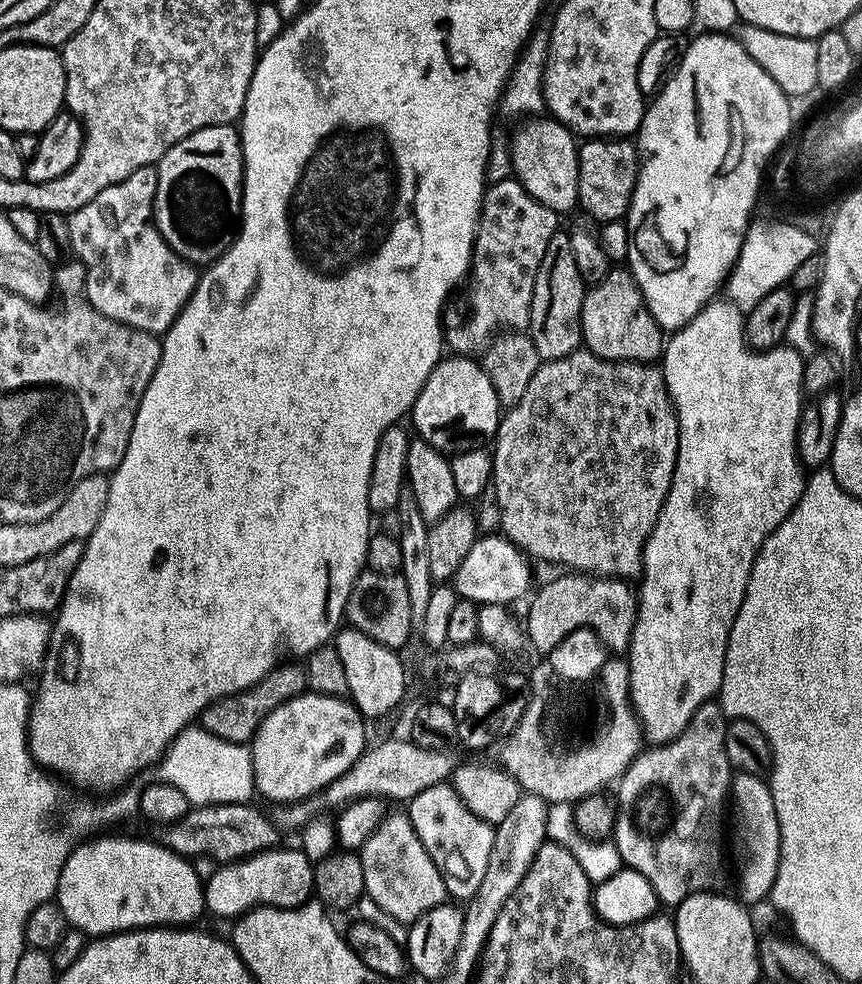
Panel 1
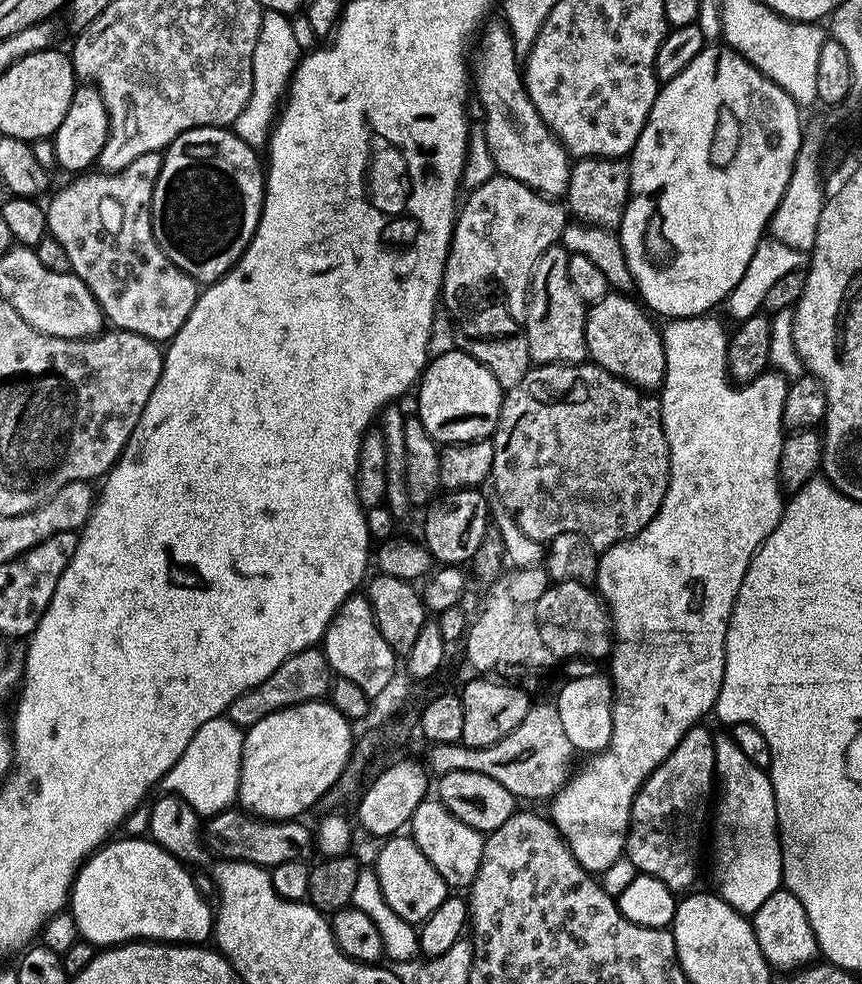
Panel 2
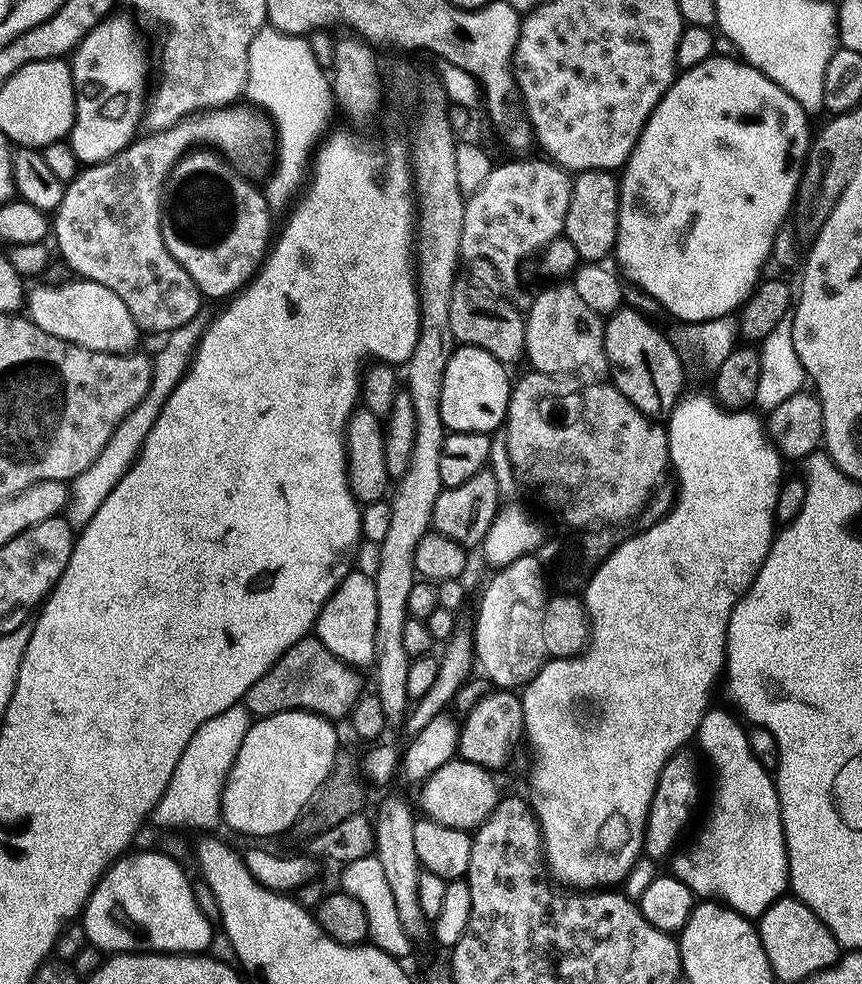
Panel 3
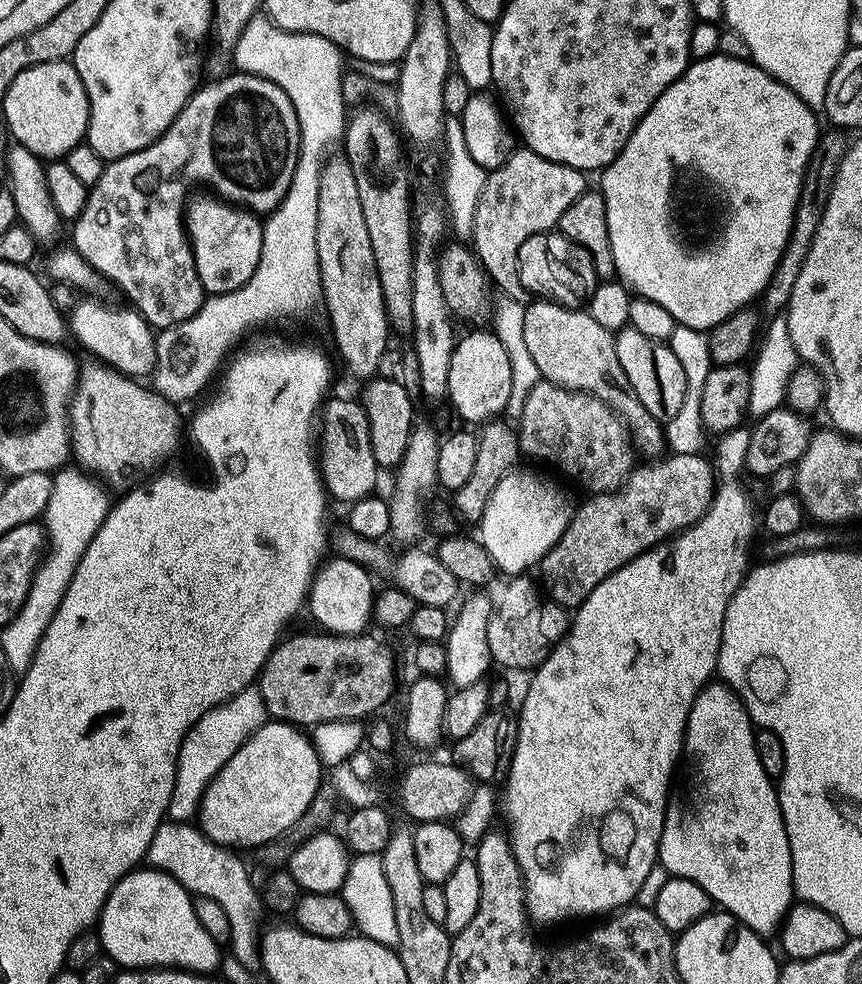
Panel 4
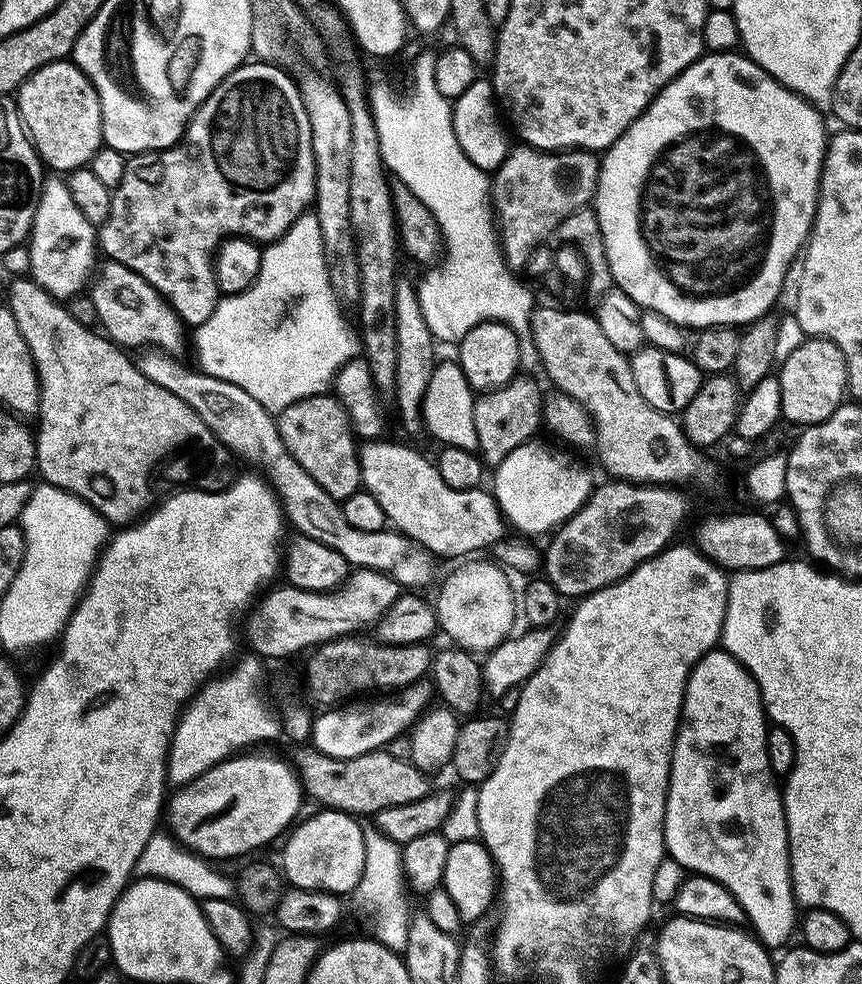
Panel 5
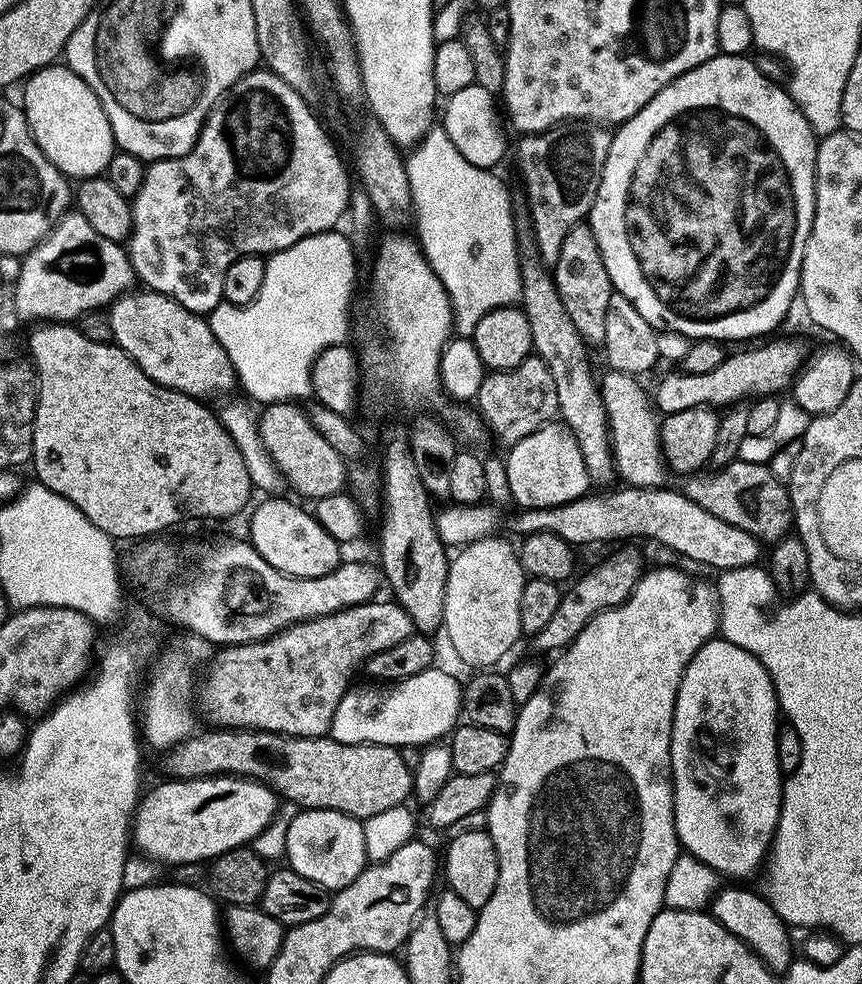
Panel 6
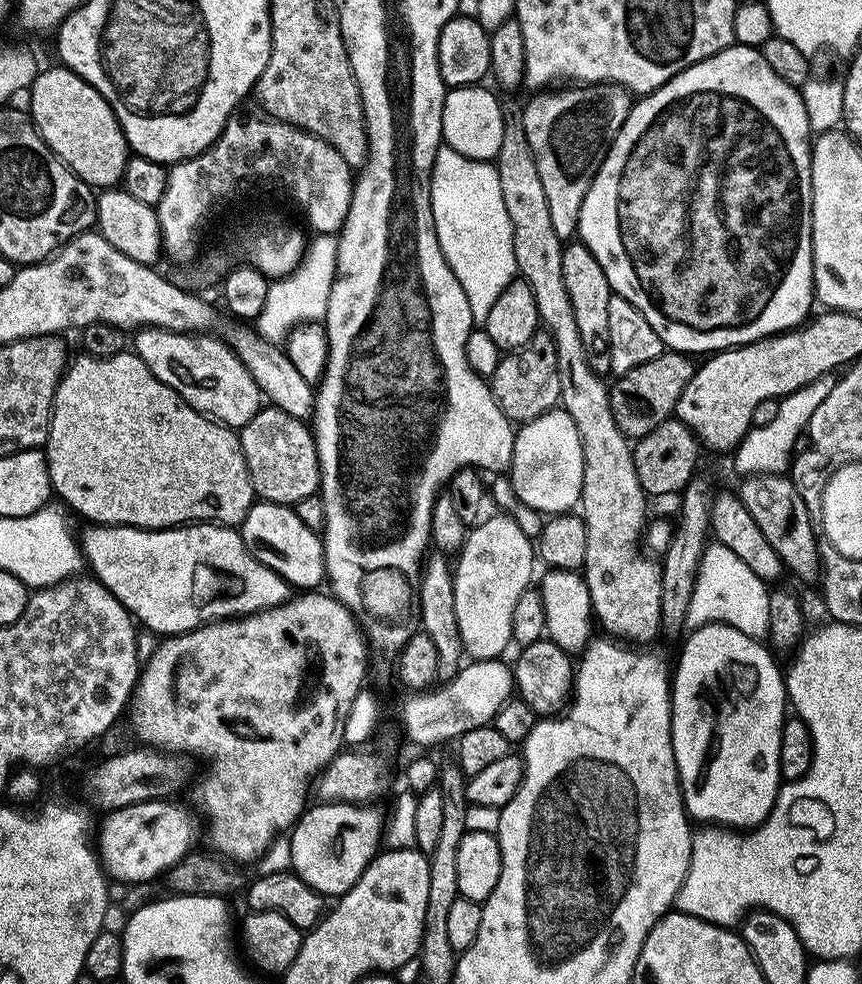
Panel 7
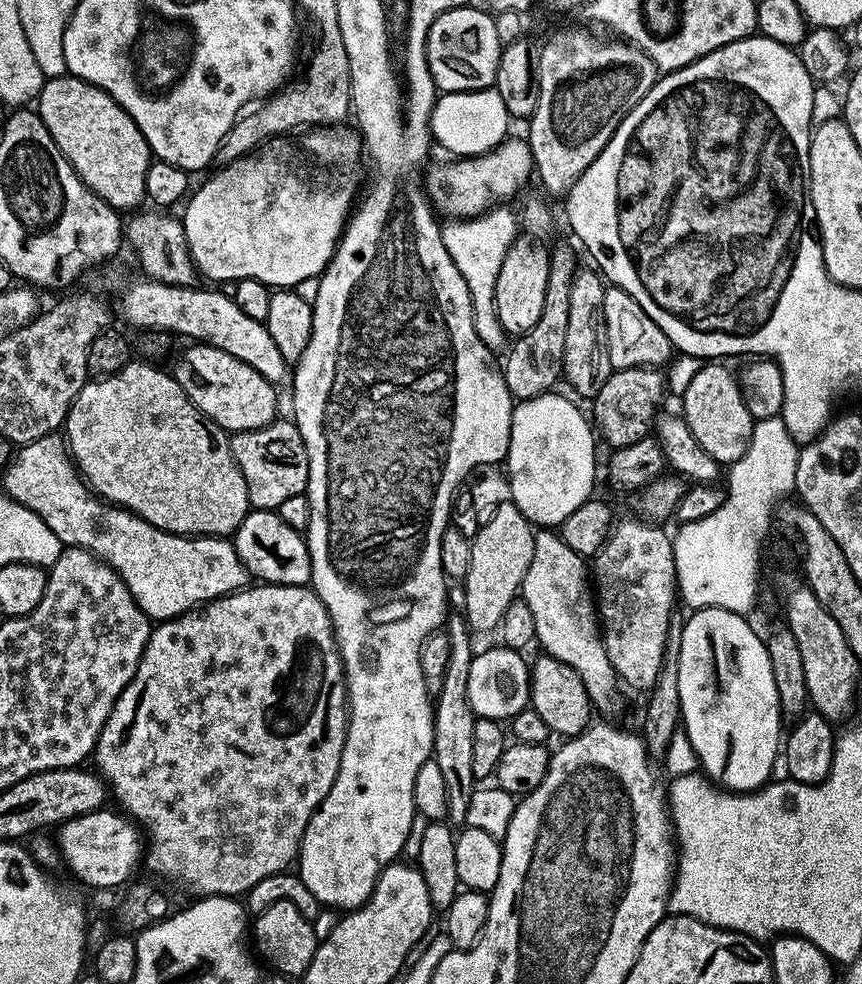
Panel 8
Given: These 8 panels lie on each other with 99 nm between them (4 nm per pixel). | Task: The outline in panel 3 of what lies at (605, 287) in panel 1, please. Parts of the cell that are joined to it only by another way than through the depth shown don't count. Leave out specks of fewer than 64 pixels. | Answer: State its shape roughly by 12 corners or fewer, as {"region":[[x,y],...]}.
{"region":[[649,317],[604,320],[611,384],[660,422],[682,399],[684,364]]}

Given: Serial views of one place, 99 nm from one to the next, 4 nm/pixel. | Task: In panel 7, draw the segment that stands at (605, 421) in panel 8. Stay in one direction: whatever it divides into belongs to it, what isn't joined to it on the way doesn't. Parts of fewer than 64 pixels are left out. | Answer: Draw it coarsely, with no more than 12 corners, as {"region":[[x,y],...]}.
{"region":[[666,350],[609,387],[630,440],[668,420],[696,369]]}

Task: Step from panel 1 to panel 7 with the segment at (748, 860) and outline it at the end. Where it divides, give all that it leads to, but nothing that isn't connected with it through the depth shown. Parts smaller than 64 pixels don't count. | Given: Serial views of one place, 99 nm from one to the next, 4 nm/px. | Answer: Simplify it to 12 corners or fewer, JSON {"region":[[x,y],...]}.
{"region":[[704,622],[672,681],[693,821],[759,828],[780,792],[785,673]]}

